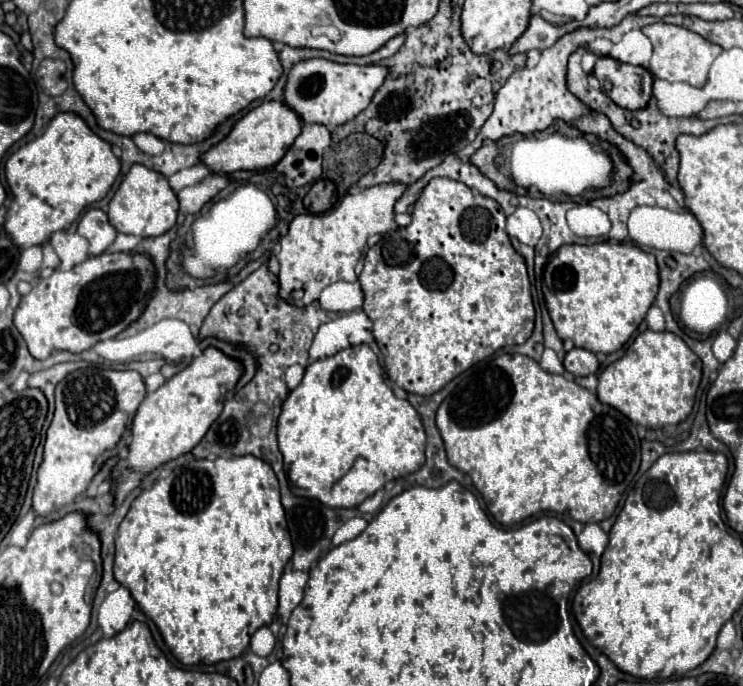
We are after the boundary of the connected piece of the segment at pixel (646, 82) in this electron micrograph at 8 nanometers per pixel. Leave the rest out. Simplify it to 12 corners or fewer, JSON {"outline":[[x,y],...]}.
{"outline":[[600,56],[592,74],[620,108],[644,108],[652,74]]}

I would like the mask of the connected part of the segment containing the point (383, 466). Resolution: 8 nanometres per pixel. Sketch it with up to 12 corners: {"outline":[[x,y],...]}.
{"outline":[[366,344],[306,368],[278,416],[292,492],[354,508],[426,434]]}

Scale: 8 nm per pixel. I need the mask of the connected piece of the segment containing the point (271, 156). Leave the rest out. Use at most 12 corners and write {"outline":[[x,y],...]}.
{"outline":[[282,102],[244,114],[200,160],[214,174],[270,168],[300,134]]}

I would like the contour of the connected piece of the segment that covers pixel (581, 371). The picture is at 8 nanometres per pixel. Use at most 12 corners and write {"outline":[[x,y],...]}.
{"outline":[[572,348],[564,368],[572,376],[598,372],[594,352]]}

